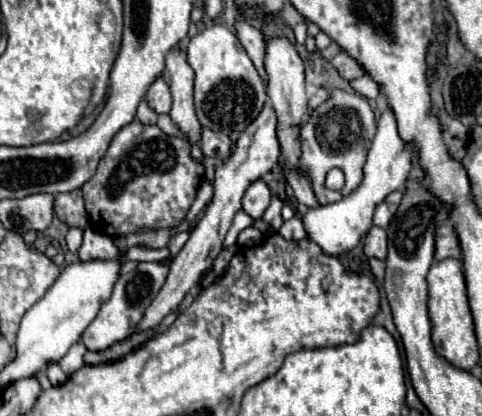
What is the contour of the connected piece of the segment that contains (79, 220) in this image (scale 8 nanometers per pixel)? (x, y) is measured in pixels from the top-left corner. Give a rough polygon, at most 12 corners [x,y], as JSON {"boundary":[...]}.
{"boundary":[[81,190],[57,194],[55,212],[67,226],[87,226]]}

